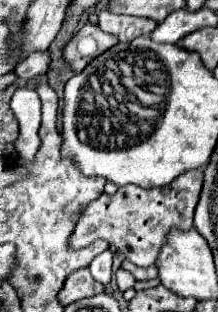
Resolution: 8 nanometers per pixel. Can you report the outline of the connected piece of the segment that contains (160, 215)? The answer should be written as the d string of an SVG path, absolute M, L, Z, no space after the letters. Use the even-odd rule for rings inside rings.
M202 170L184 172L178 176L172 184L164 188L138 188L138 186L120 186L114 196L102 194L94 202L90 202L84 212L80 214L80 220L68 240L68 246L84 248L92 244L94 240L102 238L110 246L116 246L118 252L122 252L130 262L136 266L152 266L166 244L166 238L170 230L192 230L194 224L194 208L198 204L202 188Z

